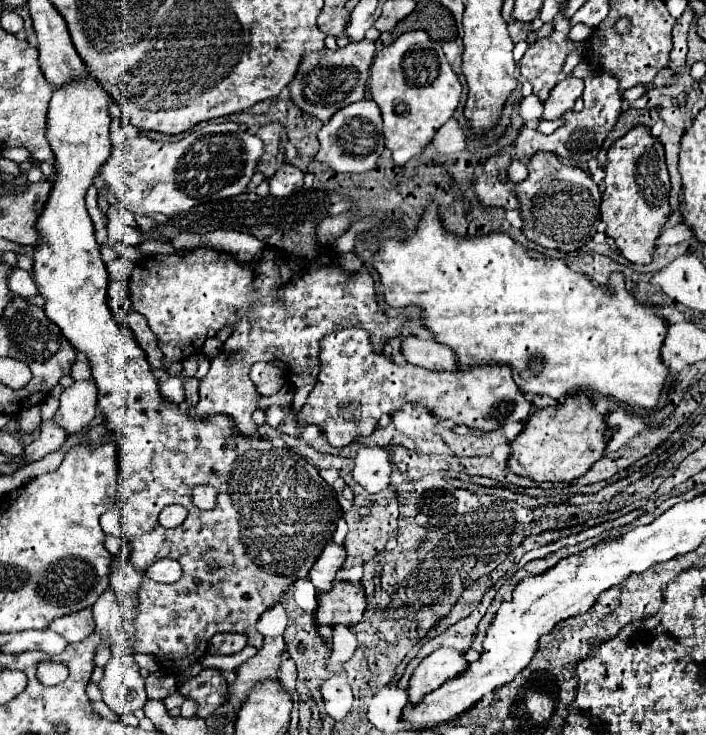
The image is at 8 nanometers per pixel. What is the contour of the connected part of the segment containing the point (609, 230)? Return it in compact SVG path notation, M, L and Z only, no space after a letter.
M636 124L626 136L618 138L608 148L608 160L604 166L604 196L600 204L600 216L606 222L606 234L614 238L622 256L636 264L650 264L654 252L654 240L670 216L668 192L670 178L664 162L664 146L660 138L652 136L642 124Z

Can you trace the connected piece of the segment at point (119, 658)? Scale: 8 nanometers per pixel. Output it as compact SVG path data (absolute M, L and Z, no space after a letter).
M126 642L112 646L112 660L104 666L104 676L98 684L104 704L116 714L124 716L142 710L148 702L144 680L134 662L134 652Z

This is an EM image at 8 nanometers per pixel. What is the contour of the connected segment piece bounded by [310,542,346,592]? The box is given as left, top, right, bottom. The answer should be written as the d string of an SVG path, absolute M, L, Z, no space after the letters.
M334 542L328 544L328 548L324 548L324 552L320 554L320 560L316 560L316 564L312 566L310 572L310 580L316 586L318 592L328 592L332 588L334 576L340 570L340 566L344 564L344 548L336 546Z

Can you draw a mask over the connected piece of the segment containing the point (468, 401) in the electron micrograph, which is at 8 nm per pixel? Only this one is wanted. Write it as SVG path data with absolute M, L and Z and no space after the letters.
M344 328L324 336L320 340L320 364L322 370L318 382L312 388L306 406L302 406L296 420L302 424L318 424L332 446L346 446L358 436L370 436L378 426L380 416L398 412L404 402L420 402L424 408L428 408L442 420L454 420L456 424L482 428L484 432L498 430L506 422L524 422L532 412L532 404L514 384L508 366L480 366L470 370L462 368L458 372L430 372L412 364L398 366L384 354L376 354L372 350L370 334L362 328Z

